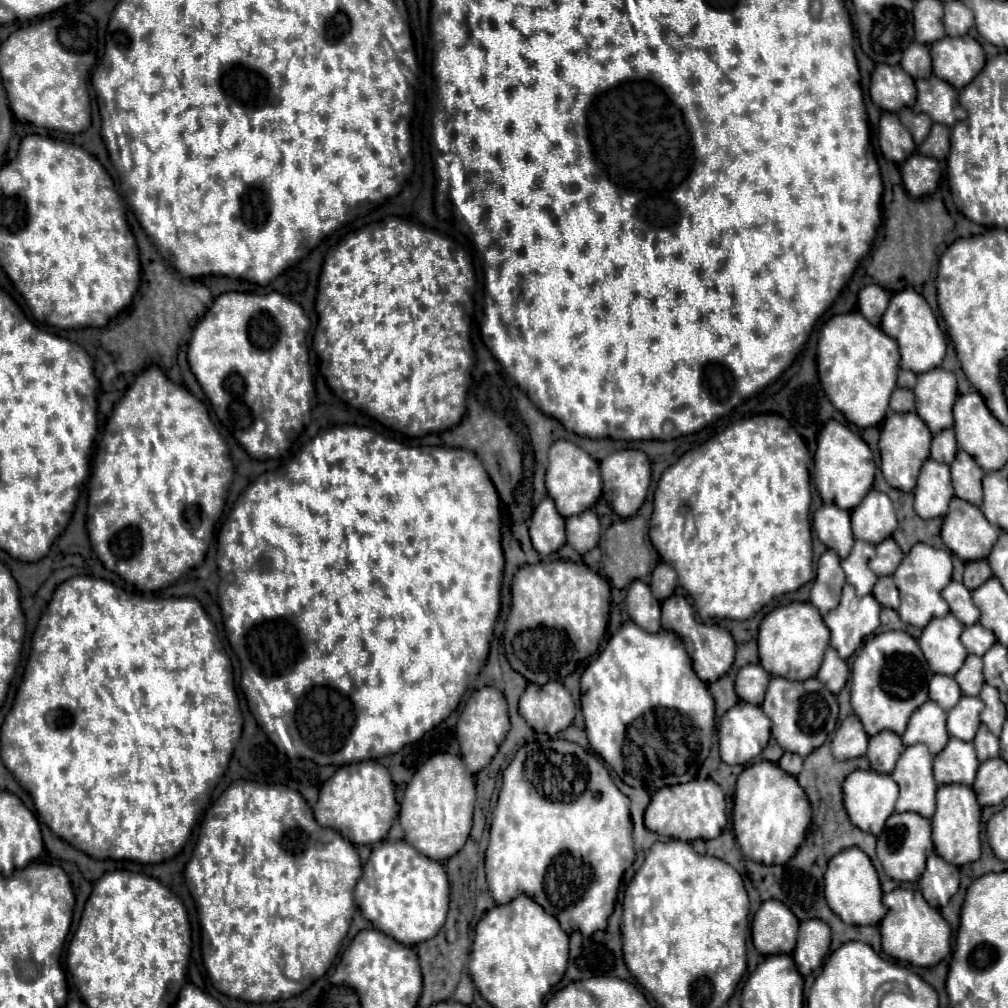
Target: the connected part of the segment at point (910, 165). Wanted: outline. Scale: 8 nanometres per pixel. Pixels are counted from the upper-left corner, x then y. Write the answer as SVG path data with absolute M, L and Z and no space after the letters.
M912 154L902 164L900 170L902 170L902 180L904 180L906 190L916 198L934 192L938 186L938 180L940 180L938 160L932 160L920 154Z

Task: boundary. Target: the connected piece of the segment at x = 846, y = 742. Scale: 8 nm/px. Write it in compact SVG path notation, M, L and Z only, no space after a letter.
M850 714L836 730L832 740L832 754L836 760L848 760L864 756L868 748L868 734L864 732L858 716Z

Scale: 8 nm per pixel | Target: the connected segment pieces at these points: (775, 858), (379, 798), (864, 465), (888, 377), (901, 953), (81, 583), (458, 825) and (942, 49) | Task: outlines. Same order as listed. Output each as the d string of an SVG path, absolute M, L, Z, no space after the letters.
M774 762L748 766L736 784L734 794L734 836L746 858L760 864L786 864L806 838L812 808L798 780Z
M374 760L338 768L336 774L324 782L320 790L320 800L314 806L314 816L318 824L336 828L356 846L382 842L388 836L392 820L398 816L398 802L390 772Z
M830 420L818 436L818 450L814 454L814 484L826 504L852 510L872 490L874 482L874 460L868 444L854 434L846 424Z
M860 312L838 314L824 324L818 336L818 376L826 396L846 416L848 422L856 424L858 428L870 428L884 422L888 414L890 394L896 388L898 370L900 370L900 352L896 348L896 340L886 336L880 328L868 324L868 320L860 316Z
M896 888L884 894L884 904L888 908L888 914L880 922L880 934L882 950L888 956L908 962L912 966L928 968L936 966L944 956L950 954L950 926L942 918L942 914L924 900L918 890Z
M74 576L62 582L46 612L40 616L32 636L32 654L28 658L22 684L14 706L2 724L2 762L14 778L30 792L38 816L50 830L96 860L129 860L140 864L160 864L174 858L188 842L192 828L204 812L216 782L228 768L230 756L242 734L244 718L238 710L232 666L222 650L216 626L196 598L150 598L128 594L126 590L92 576Z
M436 754L426 760L406 786L404 800L400 804L400 826L406 834L406 842L412 844L422 856L444 862L452 858L468 840L472 830L472 812L476 802L474 774L464 768L464 762L456 754Z
M946 36L930 46L930 54L934 74L958 90L970 84L986 64L984 50L972 36Z

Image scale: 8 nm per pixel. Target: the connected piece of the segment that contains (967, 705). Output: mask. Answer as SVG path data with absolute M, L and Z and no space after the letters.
M962 696L960 704L948 712L948 732L954 738L960 738L964 742L972 742L976 736L976 730L980 726L980 712L984 708L984 702L974 696Z

